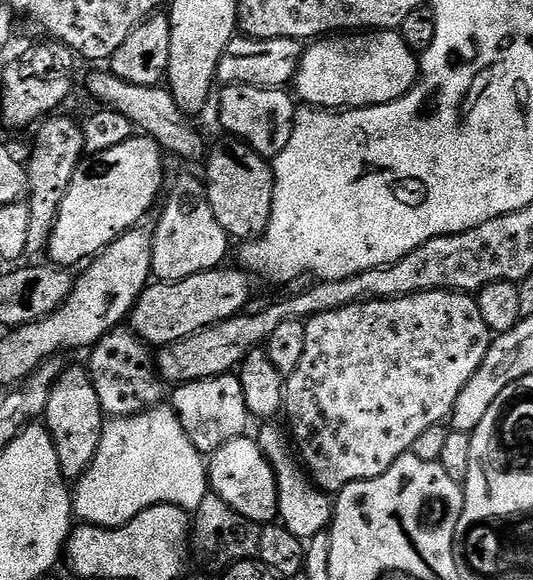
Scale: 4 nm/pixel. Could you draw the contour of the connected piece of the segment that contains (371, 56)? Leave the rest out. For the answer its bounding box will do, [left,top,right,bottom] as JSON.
[294,29,420,109]

